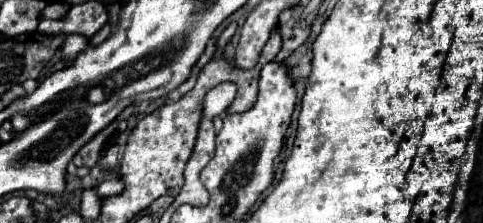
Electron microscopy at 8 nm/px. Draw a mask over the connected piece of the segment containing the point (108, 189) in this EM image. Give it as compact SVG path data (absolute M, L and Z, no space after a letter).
M107 178L97 188L101 197L109 197L120 194L124 190L124 183L120 178Z

